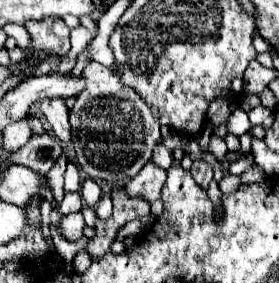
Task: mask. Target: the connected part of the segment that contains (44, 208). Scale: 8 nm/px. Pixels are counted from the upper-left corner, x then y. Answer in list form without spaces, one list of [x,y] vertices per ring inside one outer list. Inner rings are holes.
[[[44,200],[41,202],[41,221],[43,223],[42,225],[42,232],[44,232],[44,235],[46,236],[47,240],[51,240],[50,236],[50,229],[49,226],[51,224],[50,221],[50,213],[51,213],[51,205],[49,205],[49,202]]]

